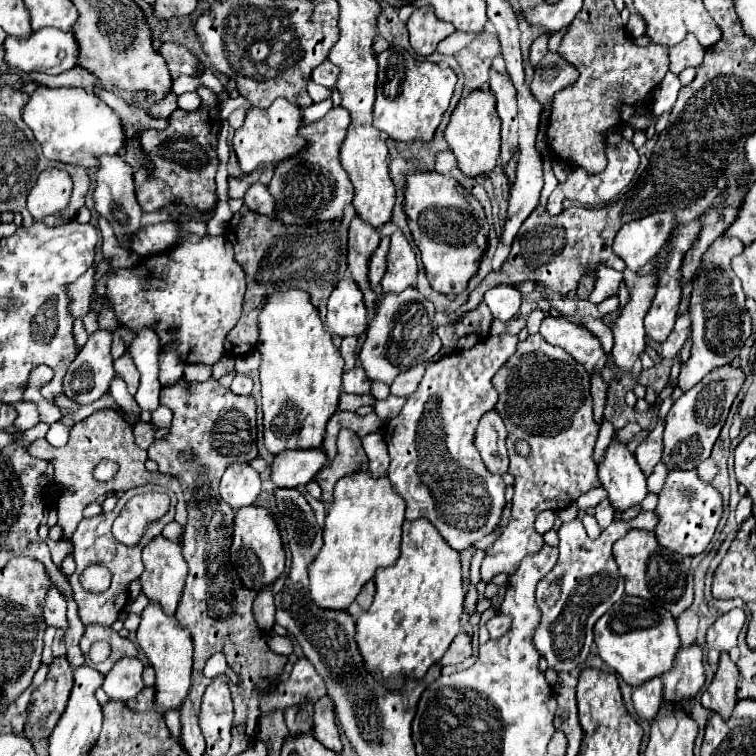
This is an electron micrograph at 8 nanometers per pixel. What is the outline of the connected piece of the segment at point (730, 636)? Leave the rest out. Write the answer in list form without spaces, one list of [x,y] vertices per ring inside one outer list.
[[[733,608],[727,614],[719,616],[717,622],[707,632],[707,662],[715,670],[721,652],[729,652],[737,646],[737,636],[745,624],[745,612]]]

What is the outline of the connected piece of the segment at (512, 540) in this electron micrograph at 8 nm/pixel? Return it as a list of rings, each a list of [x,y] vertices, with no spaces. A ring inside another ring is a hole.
[[[541,334],[527,336],[527,340],[517,344],[517,352],[493,376],[493,386],[499,392],[495,410],[503,416],[509,432],[509,474],[515,476],[515,494],[509,524],[485,552],[481,564],[483,582],[491,582],[491,578],[501,572],[517,572],[525,556],[543,548],[543,536],[533,528],[539,512],[567,508],[581,494],[601,486],[597,480],[597,464],[593,462],[599,424],[593,420],[589,374],[577,360],[573,360],[573,356],[559,346],[545,342]],[[517,440],[529,444],[529,456],[519,456],[515,452]]]

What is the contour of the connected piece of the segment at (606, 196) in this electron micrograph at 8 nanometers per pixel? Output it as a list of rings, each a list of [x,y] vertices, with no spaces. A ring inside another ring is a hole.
[[[621,140],[619,144],[607,144],[607,166],[603,172],[599,174],[589,174],[585,172],[583,168],[571,168],[569,176],[565,182],[561,182],[557,188],[549,196],[549,204],[547,204],[547,212],[549,214],[560,214],[563,211],[563,200],[573,200],[573,202],[579,202],[583,206],[603,206],[607,202],[611,202],[621,190],[627,188],[627,184],[631,182],[635,170],[639,168],[639,154],[633,146],[631,140]]]

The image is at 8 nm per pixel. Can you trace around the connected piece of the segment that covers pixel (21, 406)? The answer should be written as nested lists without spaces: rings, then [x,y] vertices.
[[[17,402],[15,410],[19,412],[19,430],[29,430],[39,424],[39,414],[31,402]]]

